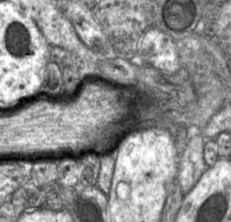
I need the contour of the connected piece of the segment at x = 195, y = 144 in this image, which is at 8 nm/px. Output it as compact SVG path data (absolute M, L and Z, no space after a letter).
M203 134L194 136L189 139L181 154L178 163L177 182L184 195L197 184L208 168L203 157L205 141L206 138Z

